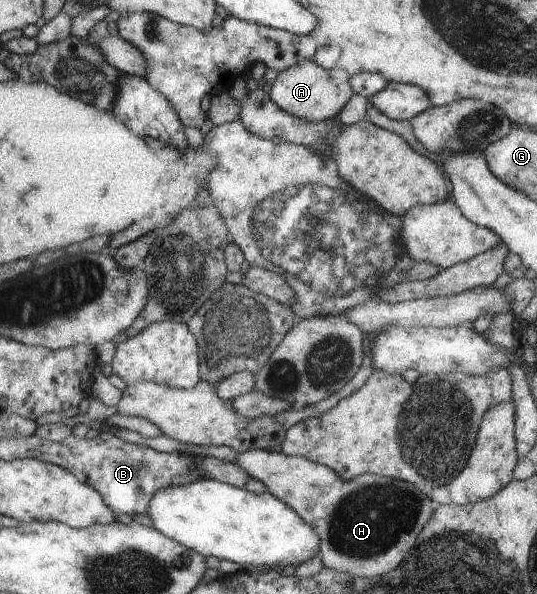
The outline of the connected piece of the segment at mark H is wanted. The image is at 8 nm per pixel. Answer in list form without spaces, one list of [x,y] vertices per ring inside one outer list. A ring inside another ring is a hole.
[[[248,450],[240,452],[236,463],[248,472],[250,478],[256,478],[267,487],[273,496],[281,498],[305,522],[313,526],[321,538],[319,557],[327,568],[348,572],[352,576],[363,578],[379,578],[398,564],[413,549],[421,529],[425,527],[439,503],[429,497],[427,491],[418,486],[391,477],[379,476],[364,472],[352,479],[346,480],[331,467],[319,464],[302,456],[287,456],[272,450]]]

